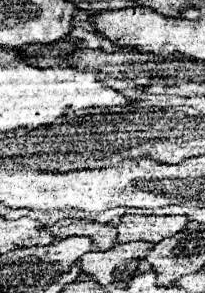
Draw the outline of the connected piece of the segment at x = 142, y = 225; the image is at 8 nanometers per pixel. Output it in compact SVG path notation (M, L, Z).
M123 215L117 219L117 243L147 241L159 243L173 233L179 233L187 225L187 217L145 217L145 215Z

